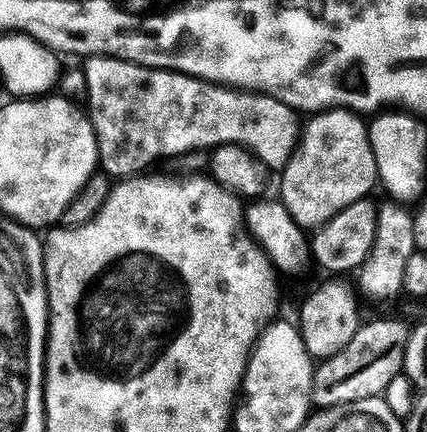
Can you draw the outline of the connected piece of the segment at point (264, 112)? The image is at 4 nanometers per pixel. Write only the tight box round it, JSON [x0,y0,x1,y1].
[83,55,303,177]

